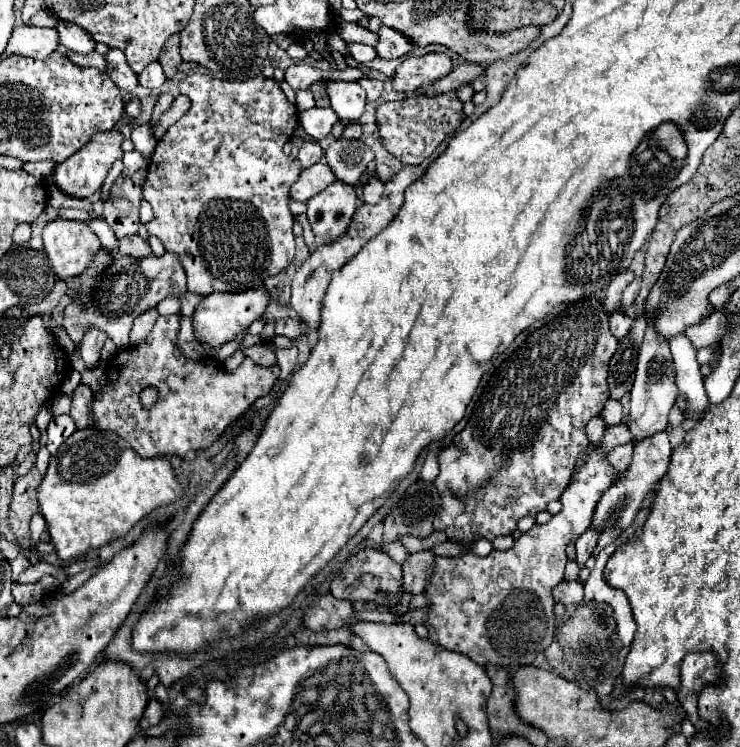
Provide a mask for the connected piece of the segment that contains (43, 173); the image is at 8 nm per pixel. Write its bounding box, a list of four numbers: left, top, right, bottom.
[23,160,57,178]

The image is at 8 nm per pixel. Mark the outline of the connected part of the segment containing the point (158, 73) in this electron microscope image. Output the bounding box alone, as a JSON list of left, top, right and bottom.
[139,62,165,92]

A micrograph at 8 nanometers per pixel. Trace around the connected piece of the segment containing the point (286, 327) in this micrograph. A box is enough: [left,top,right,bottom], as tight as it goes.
[275,318,309,340]

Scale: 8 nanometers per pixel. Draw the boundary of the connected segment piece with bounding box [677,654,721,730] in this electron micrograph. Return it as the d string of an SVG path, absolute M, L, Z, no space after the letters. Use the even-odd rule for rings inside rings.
M689 654L681 662L681 690L677 696L689 720L699 730L705 730L707 724L697 714L697 694L707 682L717 682L717 678L721 678L721 672L715 664L717 660L711 654Z

